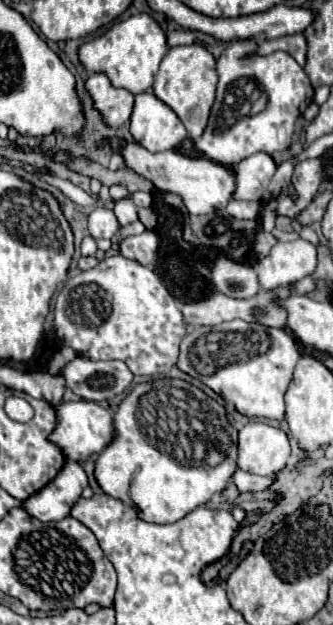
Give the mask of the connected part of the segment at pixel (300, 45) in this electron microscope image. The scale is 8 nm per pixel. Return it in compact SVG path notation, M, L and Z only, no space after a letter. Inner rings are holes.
M291 34L291 36L281 36L275 40L267 40L263 44L259 44L259 50L265 54L283 50L289 56L293 56L301 66L305 64L305 54L307 54L307 40L303 34Z

